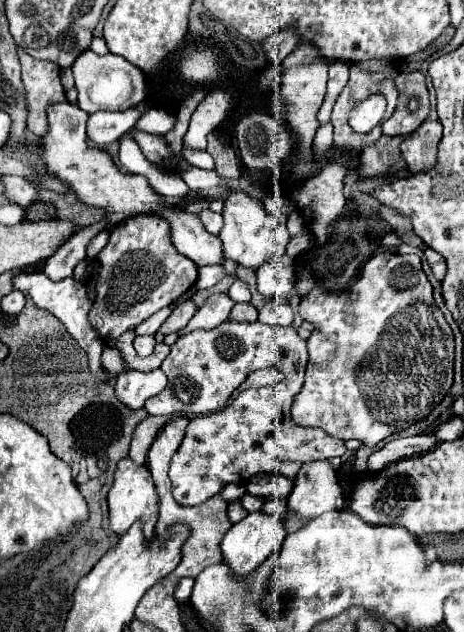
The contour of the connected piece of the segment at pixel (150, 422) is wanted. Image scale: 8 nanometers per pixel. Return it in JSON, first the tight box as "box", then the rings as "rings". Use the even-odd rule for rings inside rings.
{"box":[129,417,171,465],"rings":[[[147,417],[139,423],[133,441],[131,441],[131,451],[129,451],[129,459],[133,459],[133,463],[137,465],[145,465],[147,463],[147,453],[151,443],[155,441],[157,433],[171,421],[171,417]]]}

